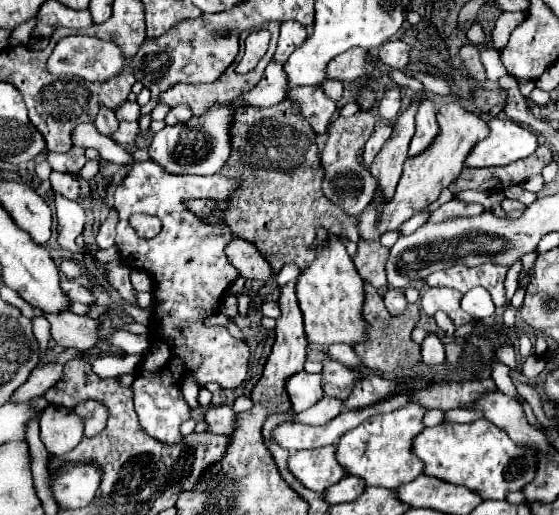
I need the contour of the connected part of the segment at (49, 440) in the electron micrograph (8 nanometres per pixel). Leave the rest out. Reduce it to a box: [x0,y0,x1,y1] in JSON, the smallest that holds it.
[41,406,83,454]

